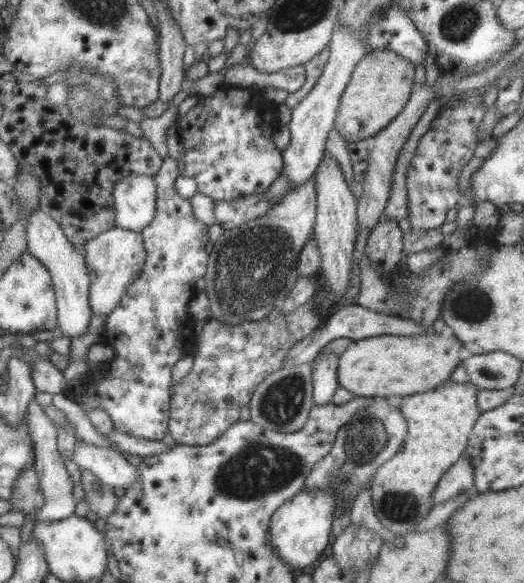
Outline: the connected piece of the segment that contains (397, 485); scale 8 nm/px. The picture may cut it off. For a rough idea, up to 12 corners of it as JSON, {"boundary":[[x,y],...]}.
{"boundary":[[447,379],[402,397],[401,447],[368,485],[405,533],[464,453],[478,388]]}

